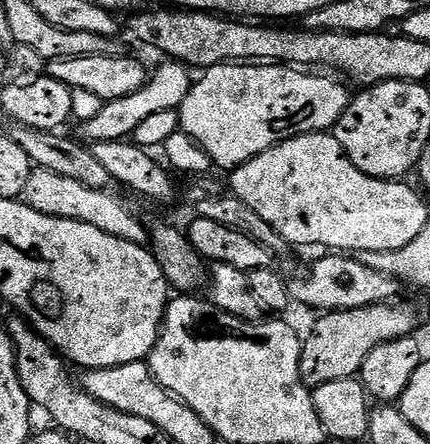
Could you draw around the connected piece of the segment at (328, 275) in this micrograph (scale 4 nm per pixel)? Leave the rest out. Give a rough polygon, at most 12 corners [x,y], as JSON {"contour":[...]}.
{"contour":[[328,252],[288,282],[316,312],[391,302],[396,279]]}

